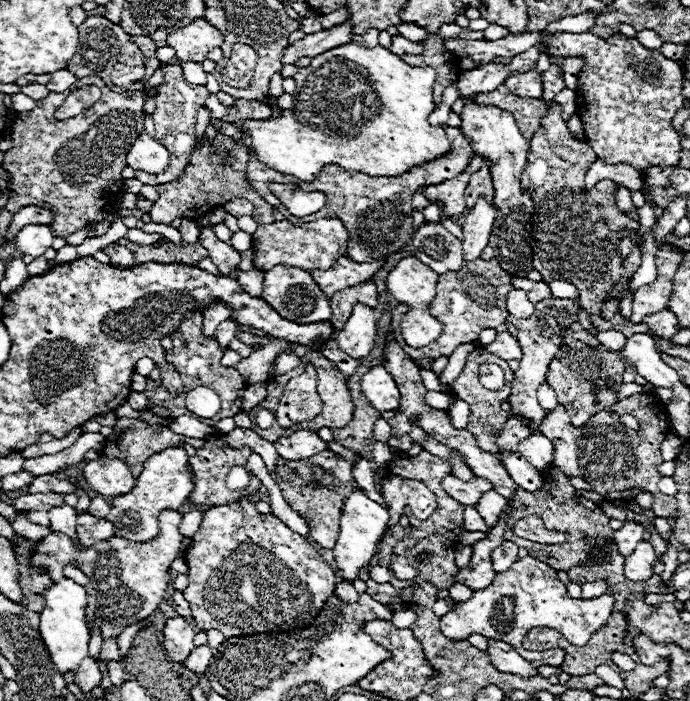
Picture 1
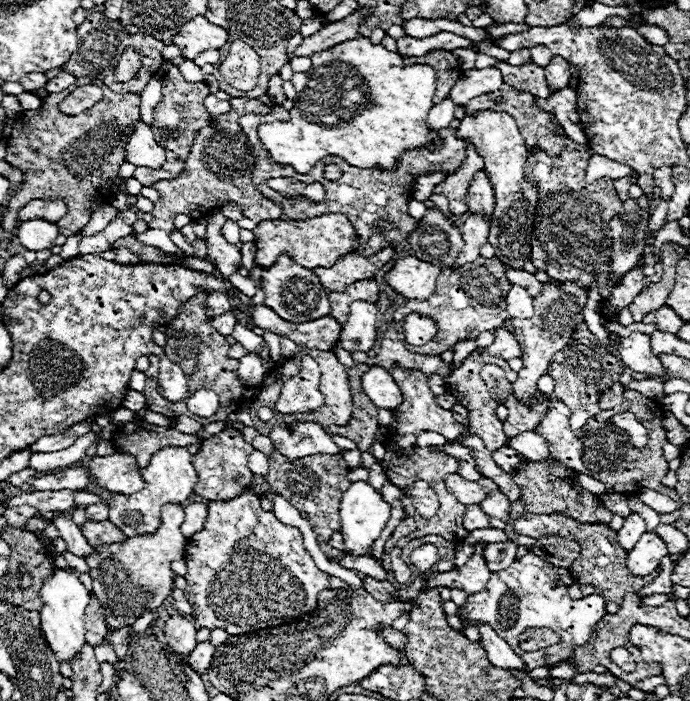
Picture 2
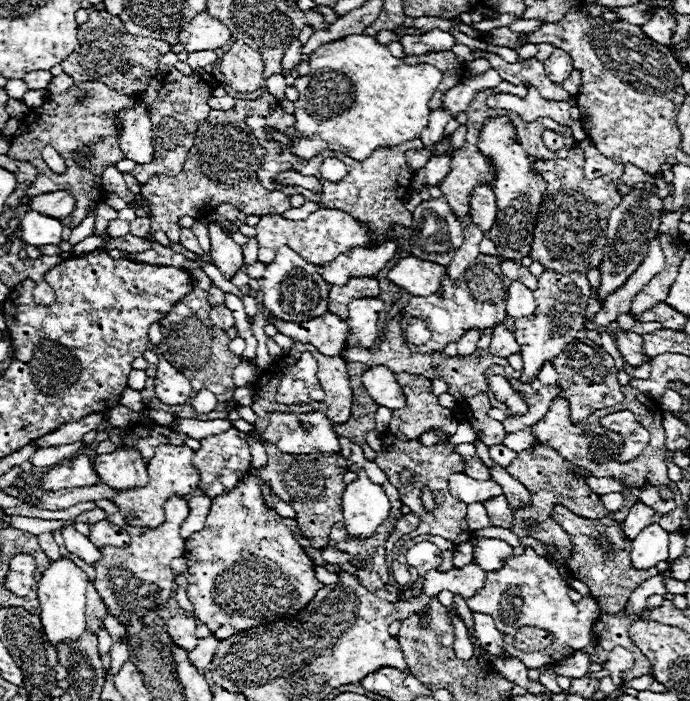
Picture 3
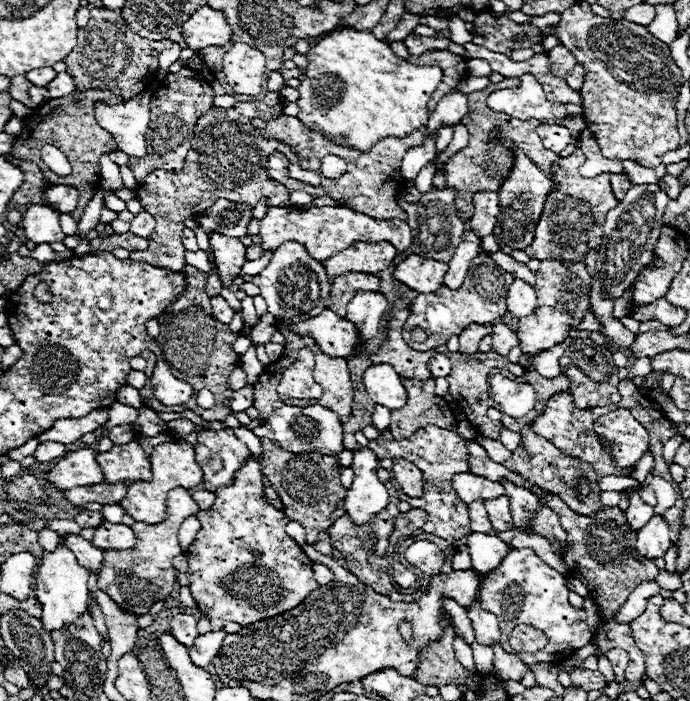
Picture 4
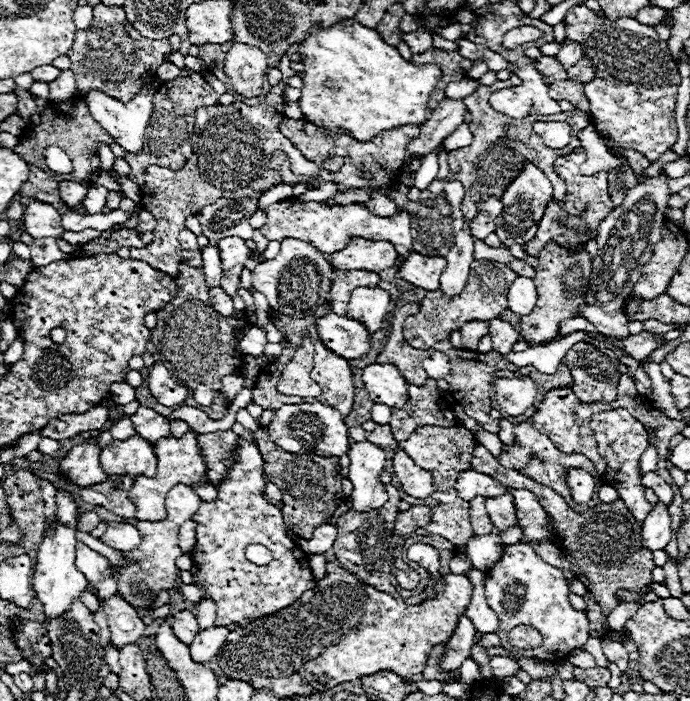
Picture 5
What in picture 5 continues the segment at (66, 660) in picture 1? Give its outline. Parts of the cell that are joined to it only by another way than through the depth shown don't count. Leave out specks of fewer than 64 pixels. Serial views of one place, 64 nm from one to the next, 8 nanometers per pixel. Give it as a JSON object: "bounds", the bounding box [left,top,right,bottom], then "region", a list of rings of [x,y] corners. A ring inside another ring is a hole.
{"bounds":[34,490,88,620],"region":[[[58,490],[56,504],[58,504],[58,514],[56,514],[56,522],[54,522],[54,534],[52,534],[52,538],[44,538],[44,542],[40,544],[38,564],[34,570],[34,592],[36,592],[38,600],[44,604],[46,620],[58,618],[60,614],[68,612],[70,604],[76,598],[82,598],[82,592],[88,588],[86,576],[74,564],[74,560],[76,560],[74,558],[74,552],[76,552],[74,528],[76,528],[76,518],[78,518],[76,502],[72,500],[70,494]]]}

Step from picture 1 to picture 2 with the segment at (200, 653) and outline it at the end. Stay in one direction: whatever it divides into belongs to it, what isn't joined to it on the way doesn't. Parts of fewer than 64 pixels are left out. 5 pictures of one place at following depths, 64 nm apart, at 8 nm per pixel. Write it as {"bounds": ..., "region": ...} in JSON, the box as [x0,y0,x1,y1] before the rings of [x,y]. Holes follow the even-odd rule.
{"bounds":[186,642,214,674],"region":[[[200,642],[200,644],[192,650],[192,654],[186,656],[186,664],[188,664],[190,668],[194,668],[194,672],[202,674],[202,672],[206,672],[206,668],[210,666],[212,658],[214,658],[214,646],[212,646],[210,642]]]}

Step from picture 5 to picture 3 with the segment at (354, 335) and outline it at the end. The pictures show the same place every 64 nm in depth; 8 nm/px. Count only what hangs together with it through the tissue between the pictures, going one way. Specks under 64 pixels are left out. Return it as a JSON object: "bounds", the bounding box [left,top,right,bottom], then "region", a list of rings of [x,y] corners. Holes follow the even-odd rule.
{"bounds":[268,312,348,356],"region":[[[326,312],[308,322],[284,322],[278,320],[274,314],[268,316],[276,330],[292,338],[294,342],[312,344],[326,356],[340,356],[340,352],[344,350],[344,342],[348,338],[348,324],[332,312]]]}

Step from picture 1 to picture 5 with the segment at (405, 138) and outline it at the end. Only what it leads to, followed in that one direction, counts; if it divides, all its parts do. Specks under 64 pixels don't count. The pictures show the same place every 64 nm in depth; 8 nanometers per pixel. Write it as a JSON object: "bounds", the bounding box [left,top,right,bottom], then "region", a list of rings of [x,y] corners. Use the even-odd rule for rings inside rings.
{"bounds":[298,18,442,142],"region":[[[346,18],[328,30],[312,28],[310,36],[304,42],[300,42],[300,52],[306,56],[306,60],[302,62],[304,86],[298,104],[302,108],[306,122],[312,122],[314,126],[326,130],[344,130],[344,134],[360,142],[370,142],[372,136],[378,136],[382,130],[406,124],[420,126],[430,118],[426,102],[430,100],[430,94],[434,92],[442,76],[442,70],[434,64],[416,66],[412,62],[406,62],[394,46],[386,44],[380,38],[376,30],[360,26],[358,22]]]}

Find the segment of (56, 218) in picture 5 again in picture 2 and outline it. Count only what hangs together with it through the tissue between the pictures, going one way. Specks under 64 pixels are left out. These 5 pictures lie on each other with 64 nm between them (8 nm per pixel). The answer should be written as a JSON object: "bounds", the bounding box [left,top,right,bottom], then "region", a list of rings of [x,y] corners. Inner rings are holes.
{"bounds":[16,220,58,252],"region":[[[28,220],[18,226],[16,236],[26,250],[40,252],[44,248],[54,246],[54,240],[58,236],[58,226],[46,220]]]}

